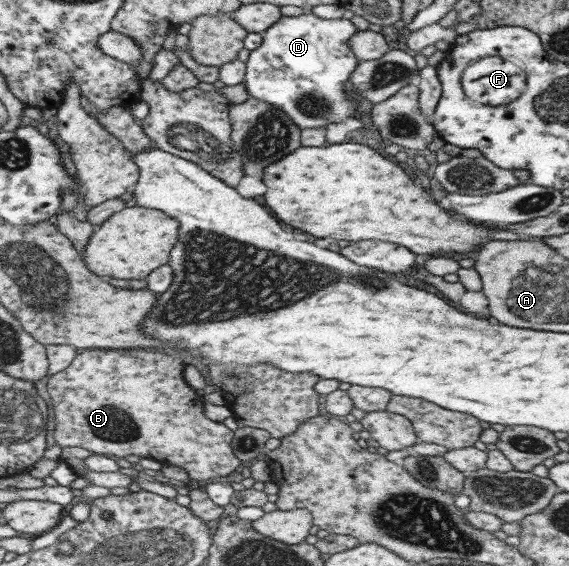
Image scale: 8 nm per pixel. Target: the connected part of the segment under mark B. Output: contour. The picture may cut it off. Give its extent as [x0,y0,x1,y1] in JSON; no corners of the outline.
[47,349,241,482]

